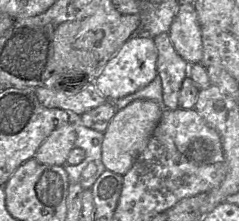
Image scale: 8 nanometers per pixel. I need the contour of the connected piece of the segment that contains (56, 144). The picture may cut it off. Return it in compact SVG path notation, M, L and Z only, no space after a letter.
M73 122L53 131L38 148L34 158L45 165L65 166L70 151L75 147L77 135Z

